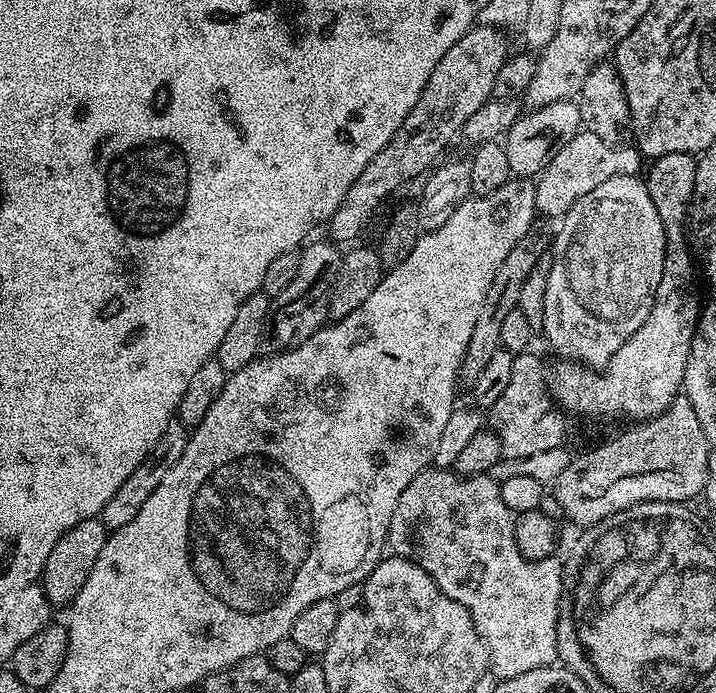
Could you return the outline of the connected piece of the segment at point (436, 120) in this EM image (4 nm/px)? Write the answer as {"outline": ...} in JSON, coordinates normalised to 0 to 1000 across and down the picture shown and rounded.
{"outline":[[[672,33],[655,40],[649,52],[640,55],[640,61],[617,78],[617,89],[606,95],[606,107],[601,107],[601,118],[595,118],[584,147],[578,147],[578,159],[567,165],[567,176],[561,176],[550,199],[517,228],[511,245],[494,257],[494,268],[483,274],[483,286],[478,286],[472,303],[466,303],[455,320],[457,339],[465,348],[494,345],[518,317],[531,293],[580,254],[591,255],[622,224],[620,212],[635,196],[644,195],[651,170],[687,143],[690,113],[712,79],[709,58],[704,52],[708,51],[700,42]]]}

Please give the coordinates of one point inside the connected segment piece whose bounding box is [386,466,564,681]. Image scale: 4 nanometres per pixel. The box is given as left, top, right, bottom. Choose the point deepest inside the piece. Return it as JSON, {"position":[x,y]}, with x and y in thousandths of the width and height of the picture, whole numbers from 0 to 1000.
{"position":[637,762]}

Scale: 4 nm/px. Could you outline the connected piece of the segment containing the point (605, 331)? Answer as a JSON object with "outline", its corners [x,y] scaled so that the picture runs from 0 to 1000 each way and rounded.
{"outline":[[[892,253],[859,254],[852,263],[841,263],[831,274],[824,274],[818,286],[807,286],[802,297],[781,319],[782,330],[775,330],[774,345],[768,352],[771,382],[763,407],[763,453],[760,455],[758,489],[765,489],[765,496],[777,502],[778,515],[792,517],[800,522],[814,522],[834,534],[842,532],[863,511],[863,505],[897,465],[902,465],[902,453],[908,453],[908,442],[913,442],[913,430],[919,418],[919,407],[925,407],[927,394],[927,365],[930,364],[930,338],[925,326],[925,315],[919,315],[919,303],[913,303],[913,291],[908,291],[904,264]]]}

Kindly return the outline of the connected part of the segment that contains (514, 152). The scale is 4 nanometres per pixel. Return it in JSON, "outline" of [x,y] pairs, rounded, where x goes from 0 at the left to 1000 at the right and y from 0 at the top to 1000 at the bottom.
{"outline":[[[803,143],[785,147],[768,147],[768,153],[733,160],[712,182],[701,206],[707,216],[707,229],[712,232],[712,245],[721,257],[747,257],[774,229],[774,222],[813,189],[810,152]]]}

